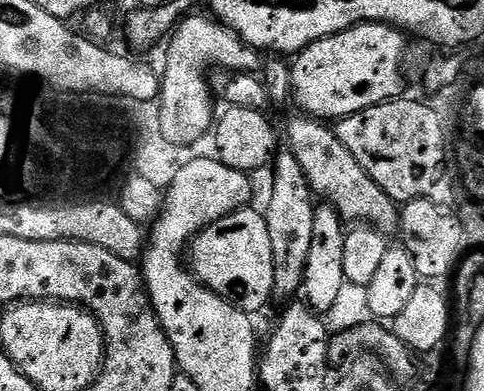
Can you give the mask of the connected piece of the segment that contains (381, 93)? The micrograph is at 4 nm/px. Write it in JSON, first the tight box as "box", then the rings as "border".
{"box":[292,24,406,122],"border":[[[357,24],[334,36],[308,44],[292,61],[292,99],[302,113],[322,122],[336,122],[344,116],[367,110],[385,100],[396,100],[405,88],[406,33],[391,24]]]}

